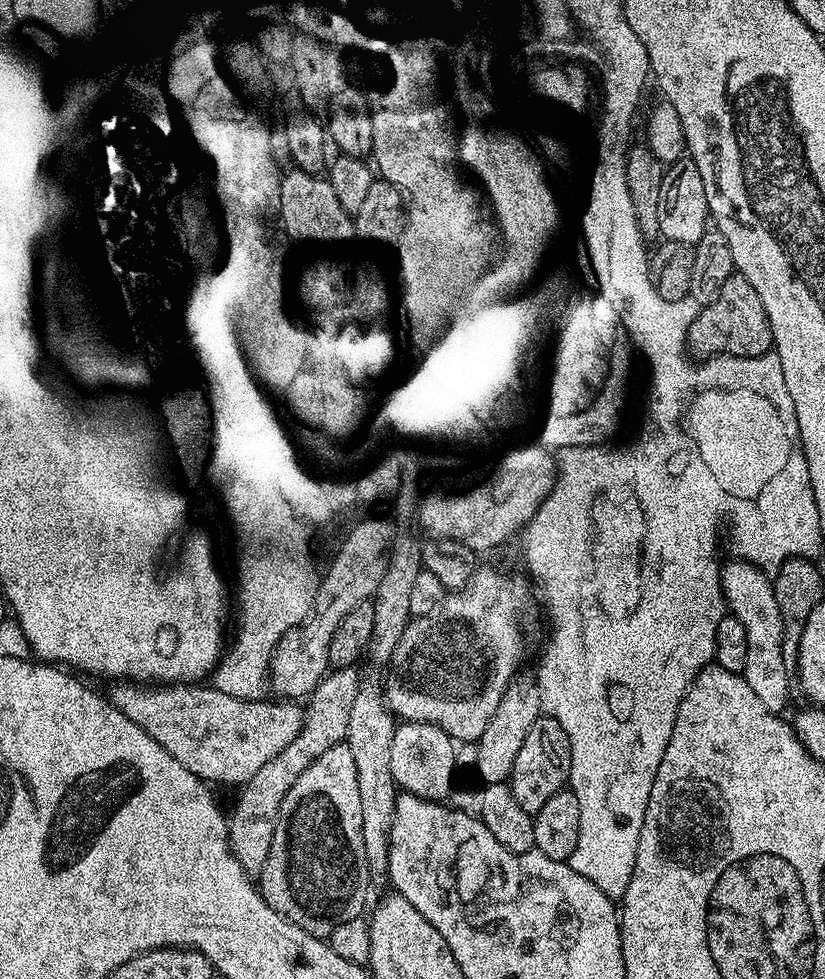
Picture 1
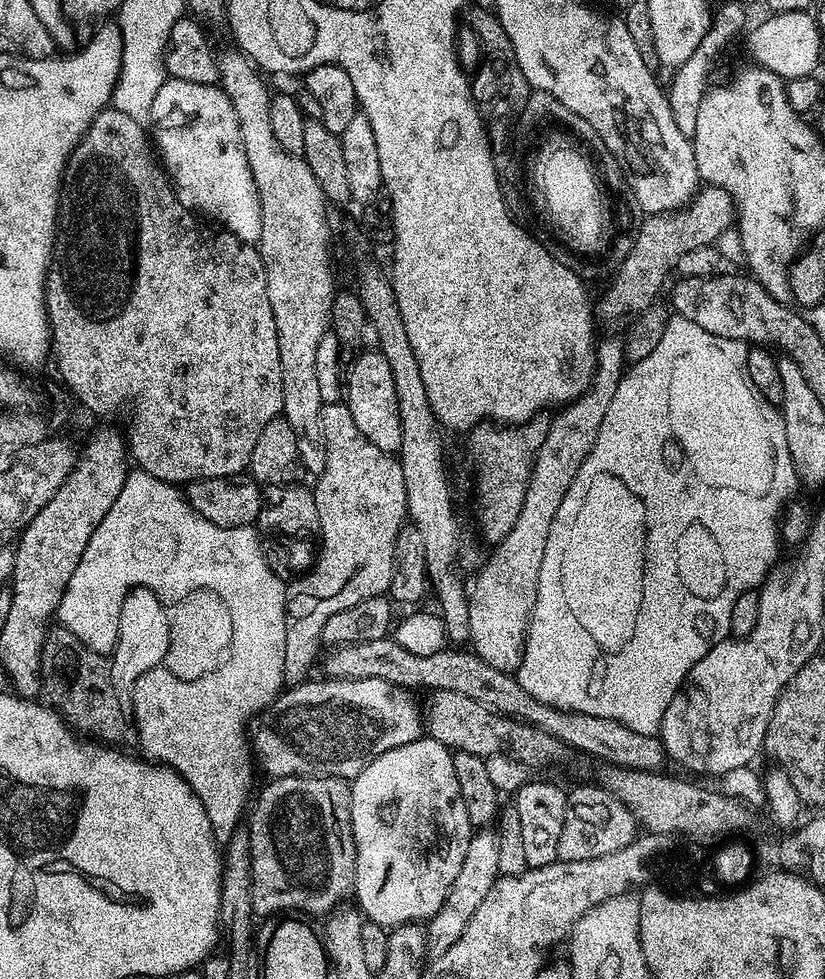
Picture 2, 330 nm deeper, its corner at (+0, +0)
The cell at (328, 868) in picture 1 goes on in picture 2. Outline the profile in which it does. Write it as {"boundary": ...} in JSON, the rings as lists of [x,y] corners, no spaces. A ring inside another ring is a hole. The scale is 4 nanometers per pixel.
{"boundary":[[[307,774],[268,783],[256,800],[252,821],[246,824],[252,847],[252,911],[264,916],[260,918],[277,914],[327,917],[339,900],[353,895],[356,882],[349,781]]]}

